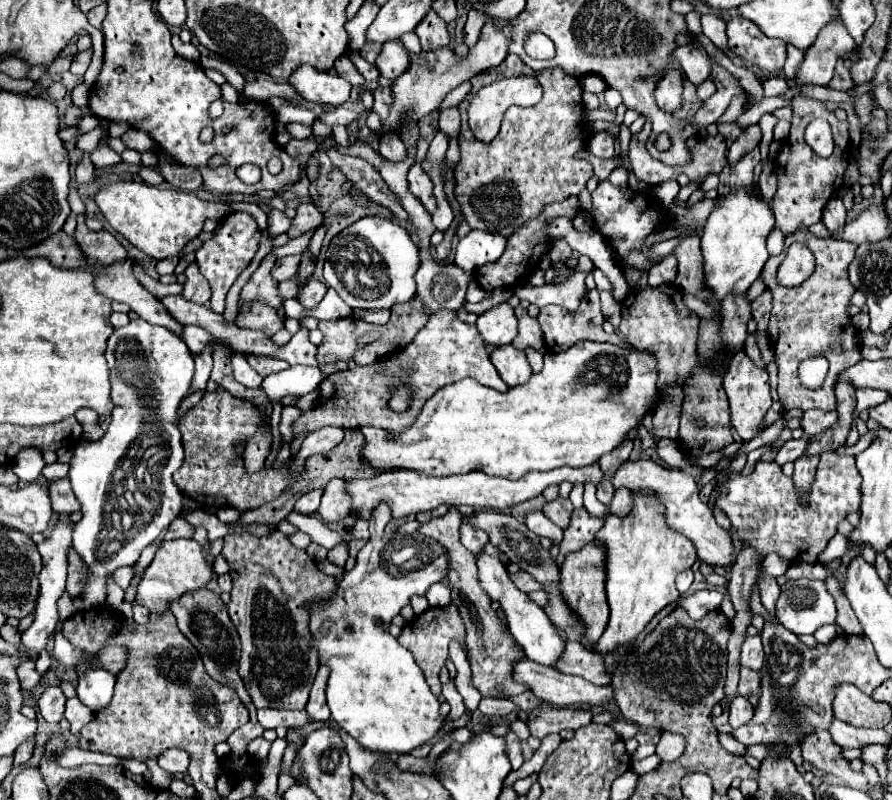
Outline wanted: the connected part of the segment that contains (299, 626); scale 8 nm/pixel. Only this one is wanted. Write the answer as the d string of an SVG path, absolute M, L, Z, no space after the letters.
M273 530L267 536L253 536L249 532L243 534L229 534L223 540L223 558L229 564L229 574L233 578L233 590L231 590L231 602L227 608L231 610L231 620L241 636L241 664L239 672L243 676L245 688L257 708L285 708L285 710L303 710L309 698L311 684L315 680L319 662L317 662L317 650L311 646L309 636L309 614L303 608L309 600L323 600L331 596L331 592L337 588L337 582L333 576L323 574L315 560L301 548L293 546L291 540L281 534L279 530Z

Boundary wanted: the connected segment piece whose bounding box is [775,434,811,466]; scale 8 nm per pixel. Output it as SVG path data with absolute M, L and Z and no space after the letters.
M803 434L799 440L793 440L793 438L791 438L789 442L785 442L785 444L781 446L781 450L777 452L775 462L781 464L781 466L783 466L785 462L795 462L799 456L805 454L809 440L811 440L811 436L807 436L807 434Z

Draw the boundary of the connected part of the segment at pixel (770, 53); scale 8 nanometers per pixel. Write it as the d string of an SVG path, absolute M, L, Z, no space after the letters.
M735 16L727 22L729 48L735 50L747 66L759 66L767 78L773 78L785 64L785 42L765 36L751 20Z

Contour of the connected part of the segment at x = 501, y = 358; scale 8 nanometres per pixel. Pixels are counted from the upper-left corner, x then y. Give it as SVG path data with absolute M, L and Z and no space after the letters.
M511 344L495 348L491 352L491 362L493 362L493 366L499 372L499 376L503 378L503 382L509 388L525 384L533 374L525 354L521 350L517 350L517 348L513 348Z

